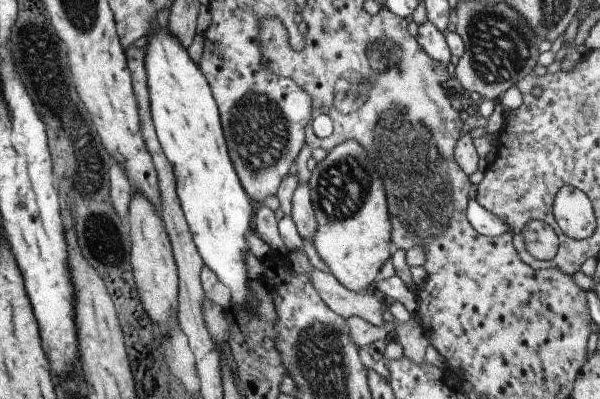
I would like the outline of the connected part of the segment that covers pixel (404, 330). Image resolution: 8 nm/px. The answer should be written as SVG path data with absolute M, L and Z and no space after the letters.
M412 317L407 323L396 323L395 335L403 347L404 356L415 363L425 363L425 349L430 341L422 326Z

